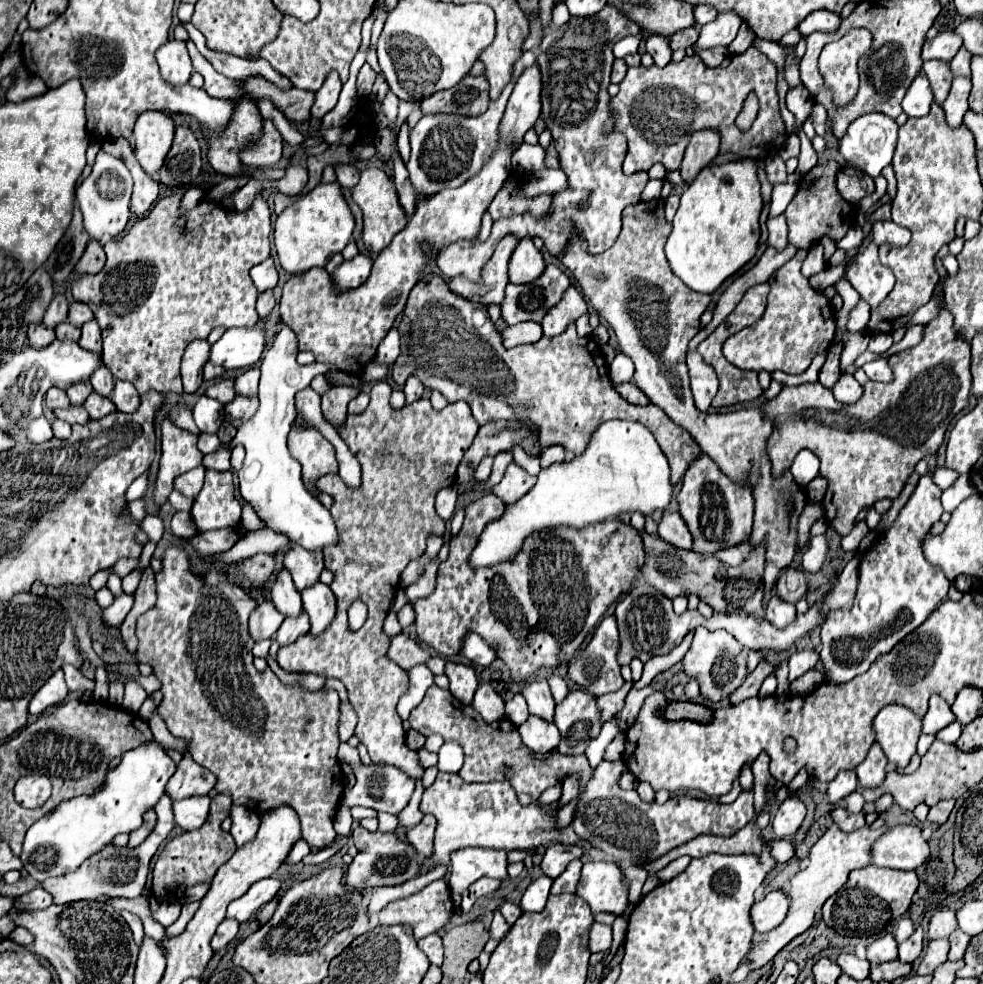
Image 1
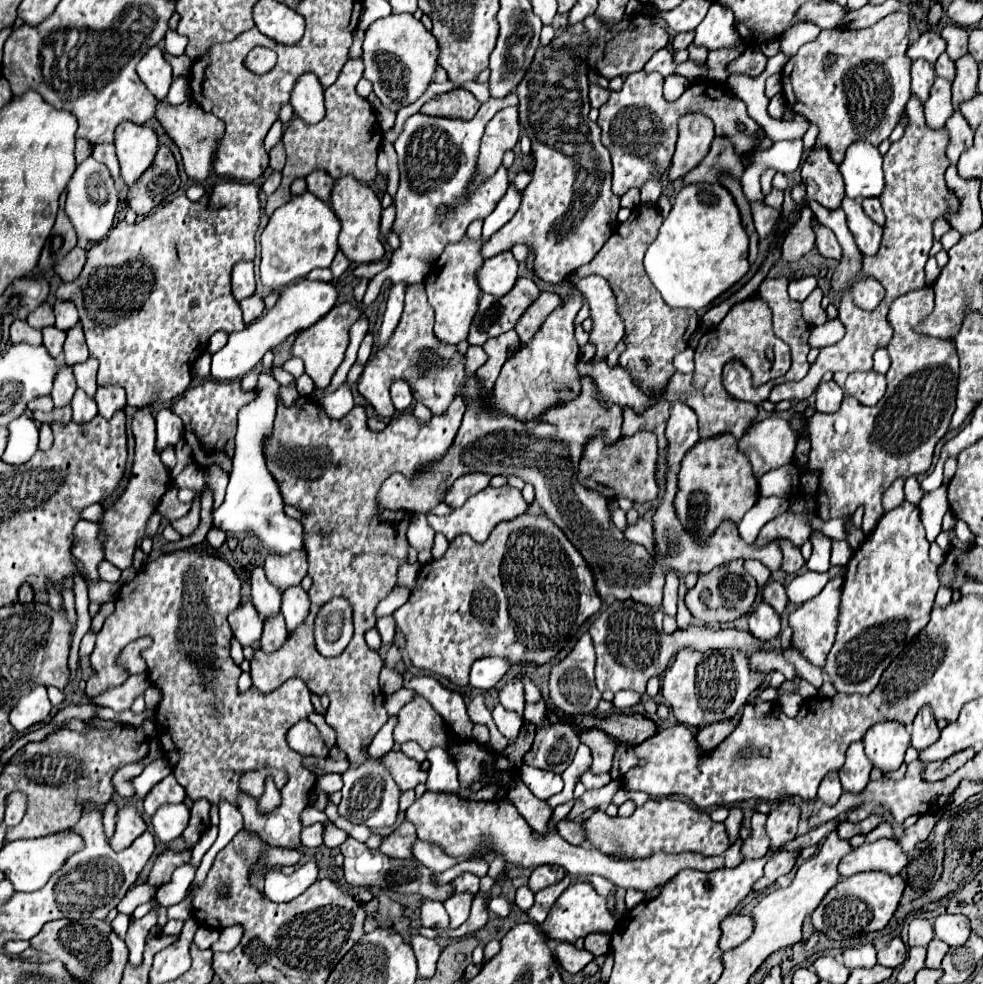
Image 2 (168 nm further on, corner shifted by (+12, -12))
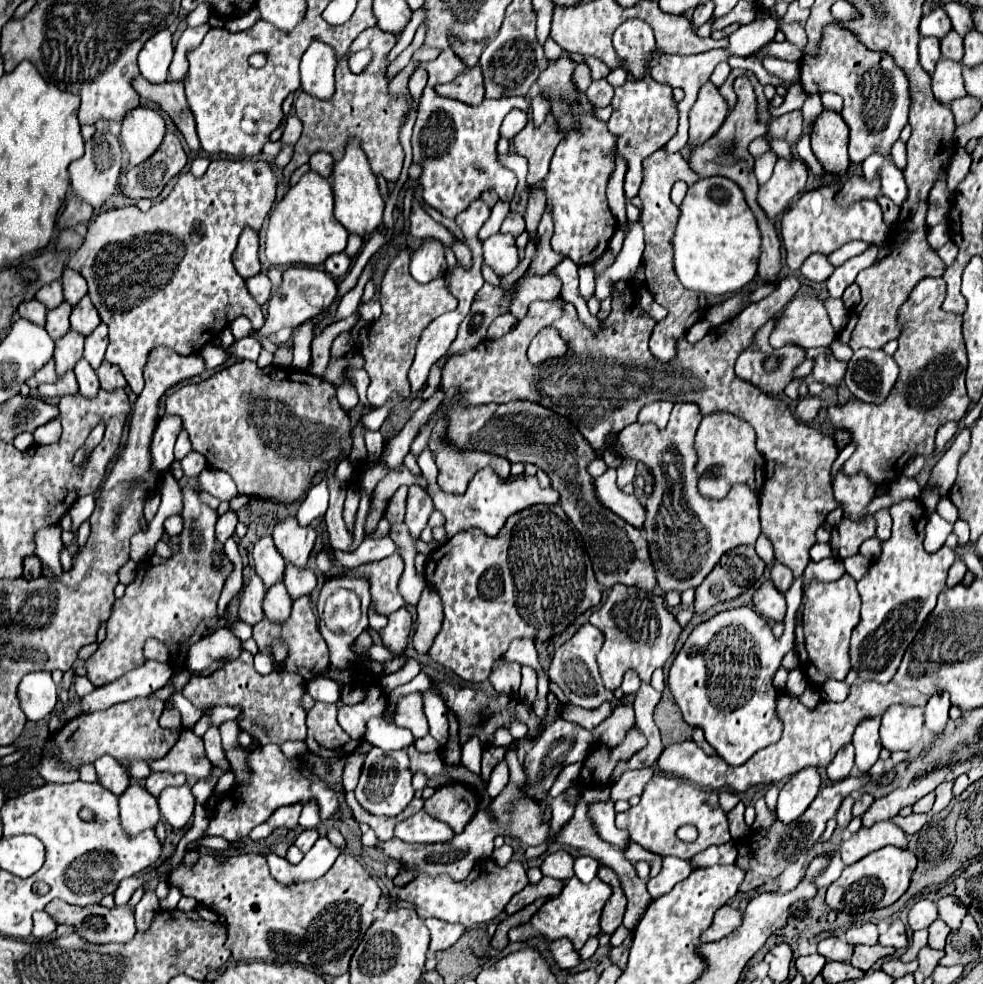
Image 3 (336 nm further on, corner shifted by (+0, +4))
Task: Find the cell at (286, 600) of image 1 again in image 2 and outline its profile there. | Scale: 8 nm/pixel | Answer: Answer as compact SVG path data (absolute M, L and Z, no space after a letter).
M257 566L251 570L251 600L259 612L261 618L271 616L271 614L279 614L279 606L281 606L281 592L277 586L273 586L265 572L263 566Z

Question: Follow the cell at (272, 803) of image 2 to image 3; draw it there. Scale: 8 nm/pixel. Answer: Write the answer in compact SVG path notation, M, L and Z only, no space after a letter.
M265 744L259 746L251 752L249 756L249 768L251 768L251 782L245 788L231 788L221 804L217 806L215 816L211 818L211 824L205 832L205 836L223 836L225 840L233 842L239 838L245 838L253 826L265 822L279 806L295 804L295 802L309 802L311 798L317 800L321 806L321 818L327 822L331 816L337 812L337 796L335 792L325 786L325 782L317 780L311 772L299 768L301 760L299 758L287 758L277 744Z

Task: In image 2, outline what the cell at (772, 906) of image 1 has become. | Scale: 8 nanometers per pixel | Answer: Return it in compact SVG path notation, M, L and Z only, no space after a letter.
M737 914L727 916L721 922L721 938L719 938L721 952L731 950L737 944L745 942L749 938L749 932L753 932L753 920L751 920L751 916L737 916Z

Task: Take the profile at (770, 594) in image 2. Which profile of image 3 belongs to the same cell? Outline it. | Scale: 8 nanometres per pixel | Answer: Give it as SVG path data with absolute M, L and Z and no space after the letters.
M775 564L773 570L771 570L771 580L785 594L791 588L791 584L793 584L793 574L783 564Z

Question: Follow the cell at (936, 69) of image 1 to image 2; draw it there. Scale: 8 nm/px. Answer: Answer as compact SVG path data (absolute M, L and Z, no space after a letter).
M915 60L911 64L911 92L921 102L925 102L925 96L929 96L927 92L931 88L933 80L935 80L935 72L927 60Z

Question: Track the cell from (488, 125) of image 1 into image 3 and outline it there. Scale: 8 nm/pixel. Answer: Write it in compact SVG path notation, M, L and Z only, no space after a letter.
M427 86L425 92L421 94L419 116L417 116L413 138L411 138L413 162L421 166L421 176L417 184L421 186L423 200L435 210L439 210L445 218L455 218L459 212L469 208L469 204L477 200L485 190L495 190L501 200L511 202L515 186L517 186L517 176L509 168L503 166L503 162L499 160L499 152L497 152L497 142L501 138L499 126L511 108L527 110L529 104L523 96L503 96L503 100L483 100L479 106L467 106L453 98L437 96L431 86Z

